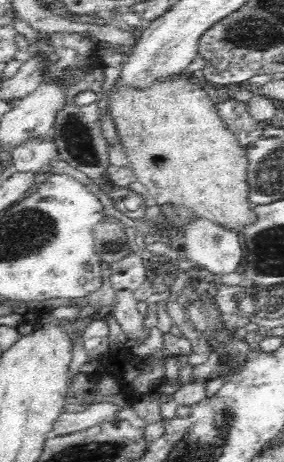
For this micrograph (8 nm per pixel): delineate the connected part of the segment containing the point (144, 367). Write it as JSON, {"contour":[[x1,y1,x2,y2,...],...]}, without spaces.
{"contour":[[92,317,88,318,81,327,82,341,84,345,84,351,88,356,88,363,94,365,92,367,93,373,88,373,89,379,92,383,100,383,102,377,110,375,118,381,118,385,121,387,122,395,125,395,127,399,132,402,140,401,144,396,148,396,150,393,159,389,166,380,166,361,168,359,174,359,174,357,180,357,180,355,192,355,192,345,190,344,190,339,184,337,176,337,172,333,164,333,162,335,162,349,146,356,146,359,138,359,125,347,118,349,117,351,110,351,110,329,108,328,108,323,106,318]]}

